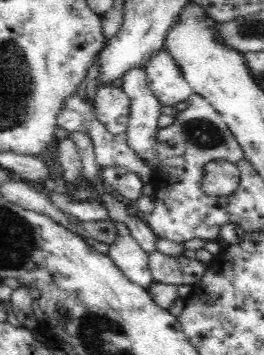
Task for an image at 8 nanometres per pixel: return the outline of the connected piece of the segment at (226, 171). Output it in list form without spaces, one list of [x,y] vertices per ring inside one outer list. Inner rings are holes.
[[[212,160],[203,165],[201,188],[207,199],[223,199],[240,186],[240,169],[226,160]]]

